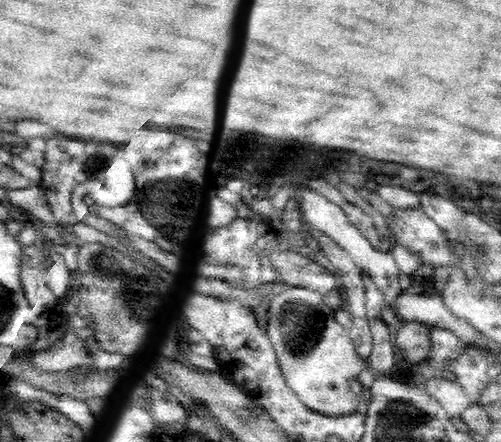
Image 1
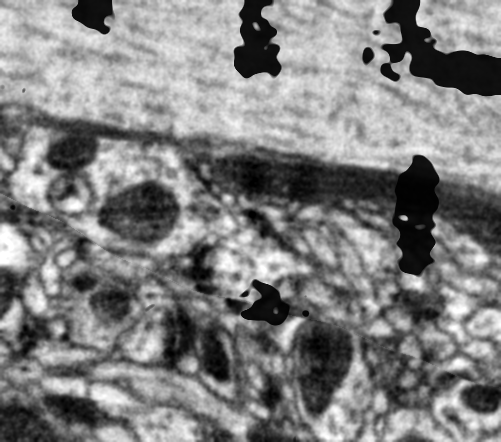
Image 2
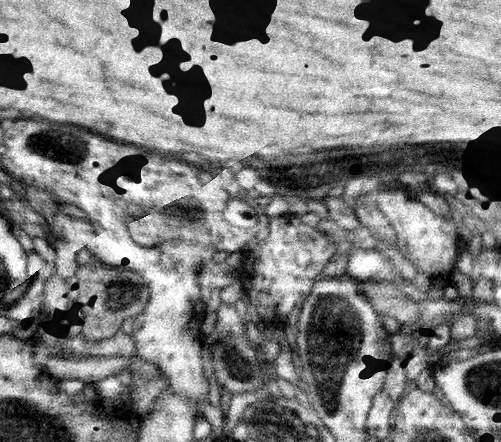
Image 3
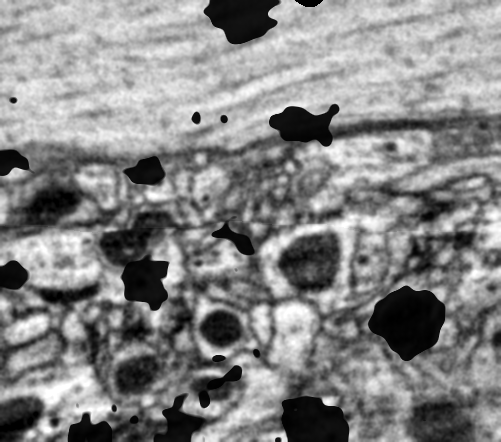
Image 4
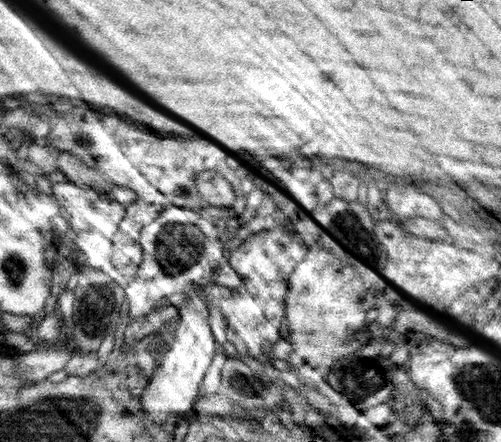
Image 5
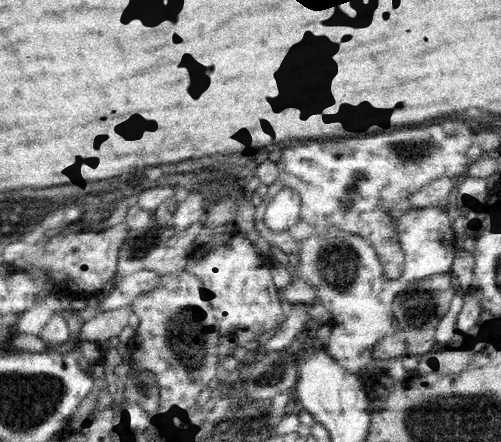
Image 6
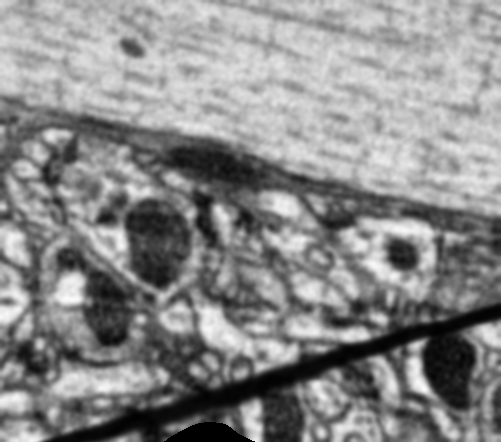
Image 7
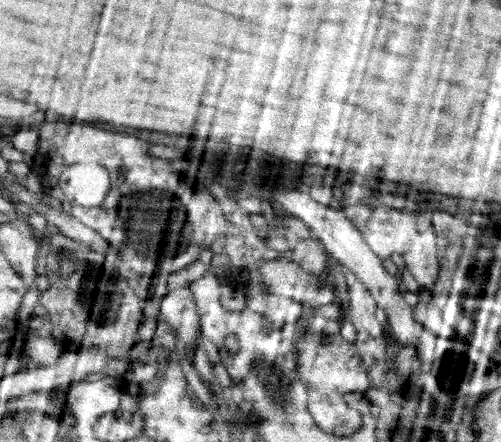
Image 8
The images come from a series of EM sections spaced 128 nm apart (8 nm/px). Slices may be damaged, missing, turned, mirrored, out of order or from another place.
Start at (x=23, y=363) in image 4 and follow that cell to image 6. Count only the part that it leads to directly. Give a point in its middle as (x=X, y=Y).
(x=105, y=328)

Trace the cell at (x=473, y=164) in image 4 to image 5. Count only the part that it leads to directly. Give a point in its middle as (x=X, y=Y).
(x=80, y=173)

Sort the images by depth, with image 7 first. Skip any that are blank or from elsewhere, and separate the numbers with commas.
7, 8, 1, 2, 3, 6, 5, 4

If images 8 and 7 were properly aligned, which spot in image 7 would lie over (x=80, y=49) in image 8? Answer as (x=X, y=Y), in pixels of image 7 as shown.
(x=82, y=55)

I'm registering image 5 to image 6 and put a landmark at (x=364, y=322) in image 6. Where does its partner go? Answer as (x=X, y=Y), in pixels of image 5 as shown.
(x=149, y=307)

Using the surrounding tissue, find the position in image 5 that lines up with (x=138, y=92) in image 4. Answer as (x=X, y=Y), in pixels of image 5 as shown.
(x=370, y=94)

